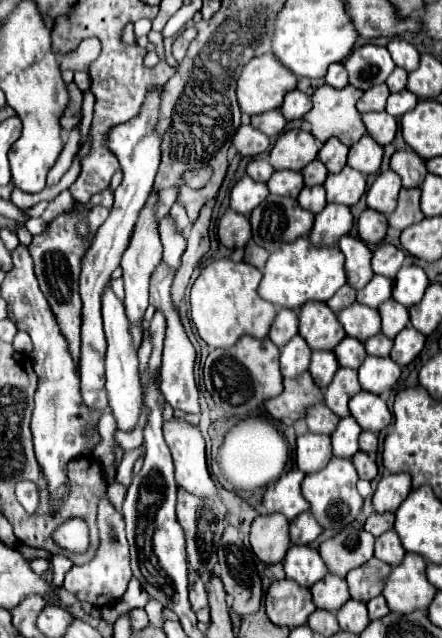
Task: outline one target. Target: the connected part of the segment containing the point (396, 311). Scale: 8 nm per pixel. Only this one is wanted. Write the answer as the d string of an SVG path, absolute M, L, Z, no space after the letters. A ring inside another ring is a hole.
M395 300L383 302L379 314L383 318L383 334L389 338L395 338L409 324L409 310Z

